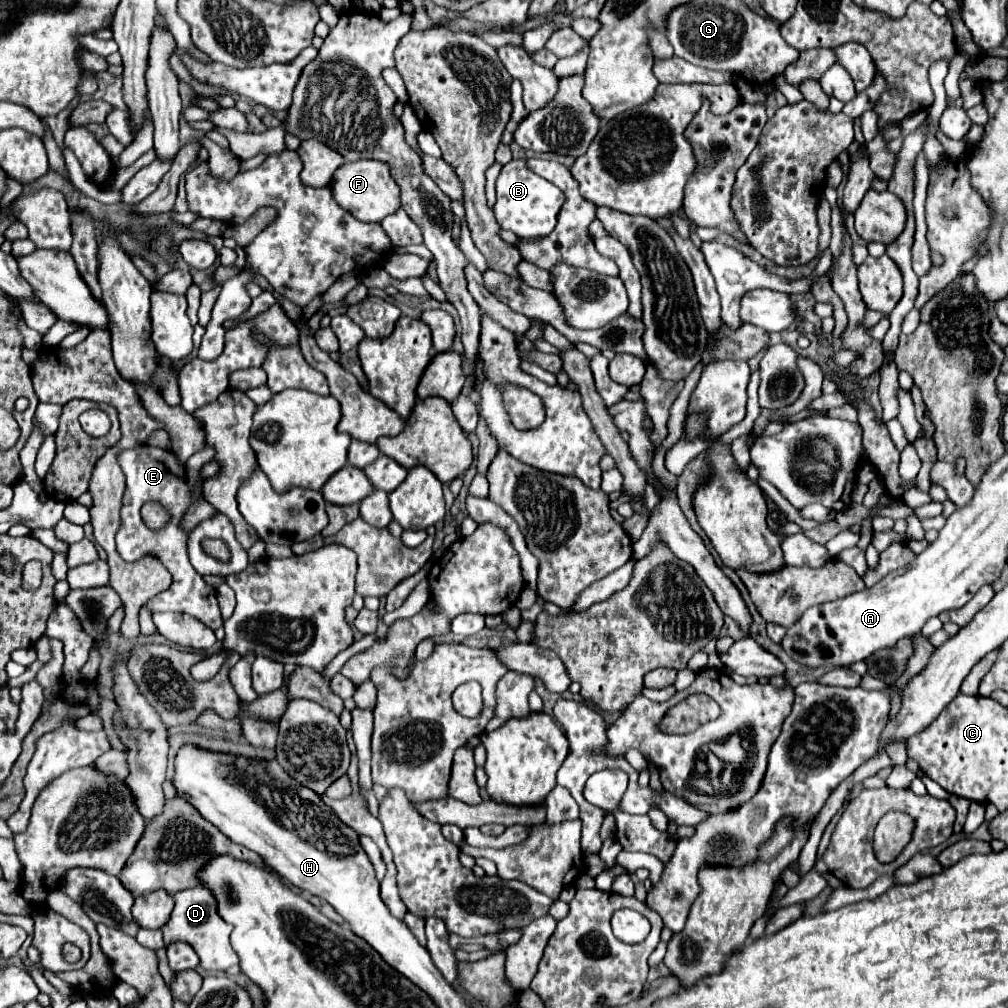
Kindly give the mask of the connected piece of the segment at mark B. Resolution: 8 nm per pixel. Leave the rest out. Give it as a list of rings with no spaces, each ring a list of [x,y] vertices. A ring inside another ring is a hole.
[[[517,159],[503,165],[497,177],[497,203],[493,211],[501,227],[511,229],[519,237],[537,237],[551,233],[563,201],[565,197],[555,185],[527,169],[525,159]]]

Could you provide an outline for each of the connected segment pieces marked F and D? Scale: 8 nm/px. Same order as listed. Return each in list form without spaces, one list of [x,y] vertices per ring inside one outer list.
[[[347,161],[339,169],[339,173],[335,173],[331,189],[333,189],[335,201],[351,215],[355,215],[359,221],[381,223],[383,217],[397,213],[401,207],[401,189],[393,181],[389,167],[379,161],[355,161],[355,163]]]
[[[197,885],[193,889],[179,891],[173,897],[175,897],[175,909],[171,913],[171,921],[163,927],[165,945],[171,945],[175,941],[189,943],[199,953],[201,967],[209,969],[209,971],[225,971],[225,969],[237,965],[239,959],[229,943],[231,927],[219,917],[213,895],[207,889],[203,889],[201,885]]]

